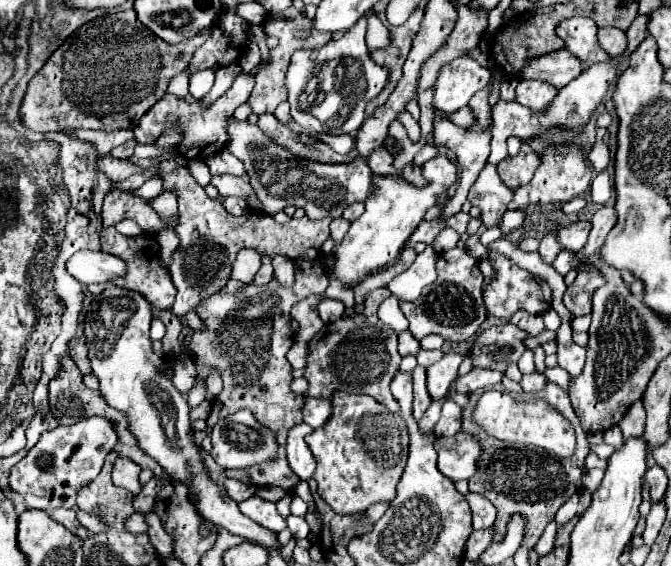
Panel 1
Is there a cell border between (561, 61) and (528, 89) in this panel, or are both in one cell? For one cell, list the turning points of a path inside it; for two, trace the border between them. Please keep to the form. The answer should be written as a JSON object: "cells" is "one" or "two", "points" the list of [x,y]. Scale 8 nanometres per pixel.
{"cells":"two","points":[[519,79],[542,80],[543,82],[547,82],[547,84],[552,84],[558,91]]}

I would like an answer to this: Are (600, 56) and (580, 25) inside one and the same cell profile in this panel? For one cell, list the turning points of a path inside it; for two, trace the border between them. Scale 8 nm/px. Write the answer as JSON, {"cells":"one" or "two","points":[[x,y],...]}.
{"cells":"one","points":[[590,41]]}

